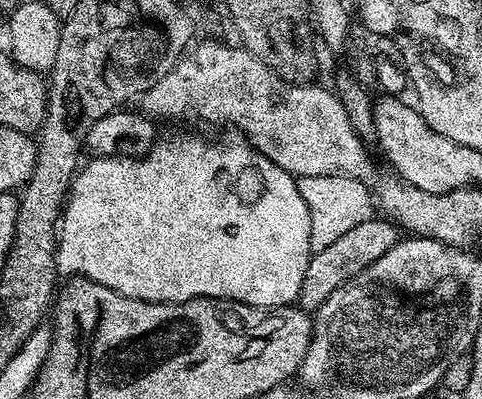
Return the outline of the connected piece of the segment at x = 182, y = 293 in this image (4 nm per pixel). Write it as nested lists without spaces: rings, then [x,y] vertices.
[[[183,134],[180,138],[156,141],[155,145],[141,158],[92,157],[87,167],[76,173],[65,209],[61,215],[61,237],[57,242],[57,270],[60,275],[82,276],[97,284],[105,284],[130,298],[146,302],[184,302],[194,298],[226,298],[233,302],[250,302],[256,306],[290,306],[301,292],[301,280],[305,280],[305,268],[309,268],[312,256],[309,244],[309,204],[299,191],[294,174],[285,172],[273,160],[256,150],[250,142],[210,142],[207,138],[194,138]]]

